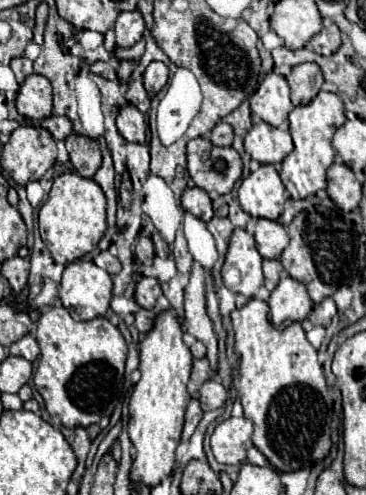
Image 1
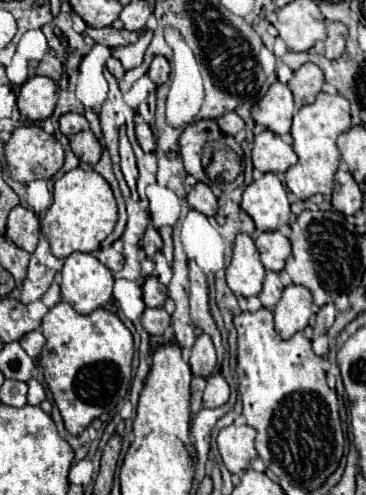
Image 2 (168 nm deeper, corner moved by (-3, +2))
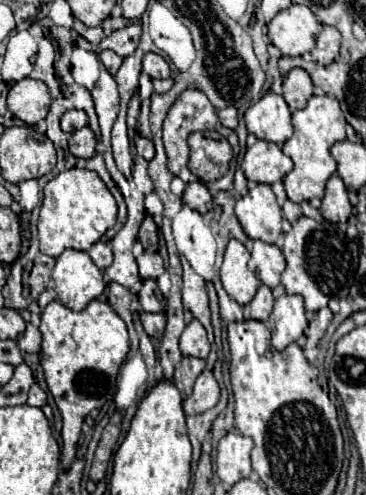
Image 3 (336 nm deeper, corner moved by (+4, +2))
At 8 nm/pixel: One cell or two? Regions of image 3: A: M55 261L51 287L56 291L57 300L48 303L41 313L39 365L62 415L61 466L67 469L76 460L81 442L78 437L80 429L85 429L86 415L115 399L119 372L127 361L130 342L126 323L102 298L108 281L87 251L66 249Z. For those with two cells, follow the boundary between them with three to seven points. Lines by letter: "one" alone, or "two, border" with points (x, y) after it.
A: two, border (102, 298), (94, 298), (84, 308), (77, 311), (70, 309), (57, 300)

